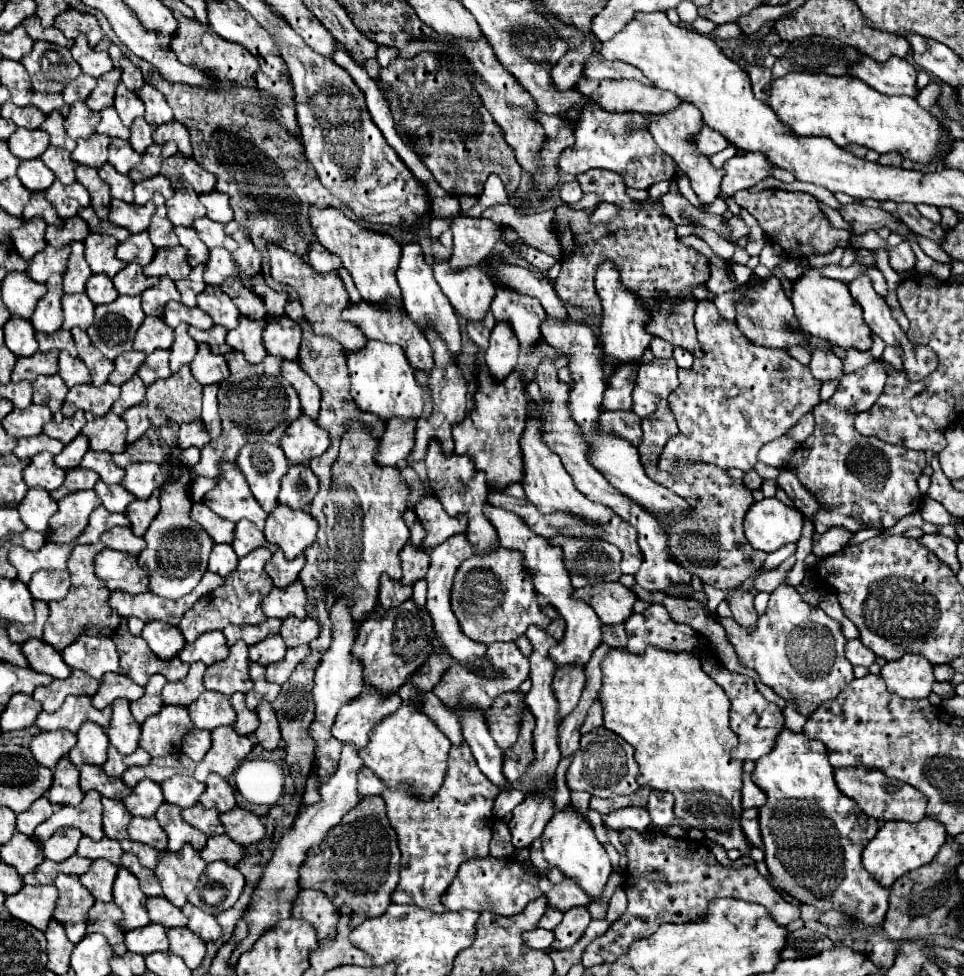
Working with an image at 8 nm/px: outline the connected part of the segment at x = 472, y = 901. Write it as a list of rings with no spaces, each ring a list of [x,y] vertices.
[[[482,857],[466,861],[458,873],[456,881],[448,887],[448,893],[444,893],[444,907],[448,911],[460,911],[470,909],[476,913],[482,913],[488,909],[490,913],[500,915],[516,915],[522,913],[524,907],[534,901],[536,897],[542,897],[544,893],[538,887],[538,877],[534,873],[528,873],[520,863],[514,859],[496,859],[496,857]]]

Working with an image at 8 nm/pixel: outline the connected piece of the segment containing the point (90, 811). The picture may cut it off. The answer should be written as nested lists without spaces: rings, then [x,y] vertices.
[[[88,791],[82,799],[80,805],[76,807],[58,807],[54,811],[54,815],[40,823],[34,831],[34,837],[44,843],[48,841],[48,837],[62,827],[76,827],[80,829],[84,835],[88,835],[94,841],[100,841],[104,837],[102,831],[102,803],[100,803],[102,795],[96,791]]]

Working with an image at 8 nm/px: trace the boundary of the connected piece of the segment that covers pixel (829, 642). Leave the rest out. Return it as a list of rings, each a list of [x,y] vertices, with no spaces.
[[[778,585],[770,593],[766,613],[758,617],[754,631],[744,629],[734,617],[716,615],[716,621],[724,627],[726,637],[738,655],[738,661],[744,667],[754,669],[760,675],[760,681],[768,685],[774,693],[778,693],[782,699],[796,701],[796,709],[800,709],[800,713],[804,713],[806,717],[808,713],[814,713],[824,701],[832,701],[854,679],[852,663],[844,657],[846,637],[842,635],[842,625],[830,619],[822,609],[802,601],[792,585]]]

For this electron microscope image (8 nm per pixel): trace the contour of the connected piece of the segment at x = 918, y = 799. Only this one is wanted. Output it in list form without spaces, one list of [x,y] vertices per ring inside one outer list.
[[[864,765],[856,769],[834,769],[834,781],[836,781],[836,787],[846,797],[854,799],[862,809],[862,813],[868,817],[884,819],[884,821],[908,821],[908,823],[916,823],[924,819],[926,797],[922,797],[916,789],[912,789],[912,785],[890,779],[878,769],[868,769]]]

